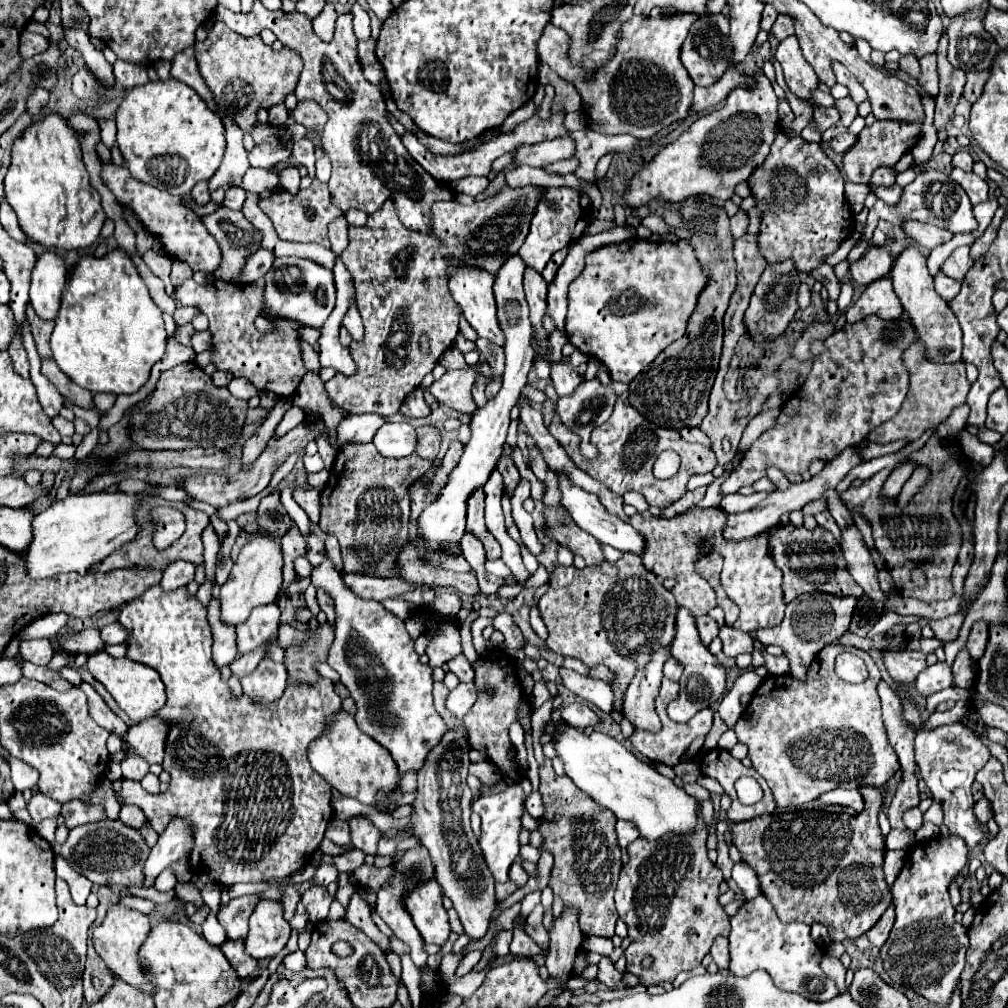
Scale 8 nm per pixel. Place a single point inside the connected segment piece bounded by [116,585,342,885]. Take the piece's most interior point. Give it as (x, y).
(240, 773)

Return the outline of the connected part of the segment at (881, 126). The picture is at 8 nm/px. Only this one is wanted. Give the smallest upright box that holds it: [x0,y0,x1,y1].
[844,121,922,183]

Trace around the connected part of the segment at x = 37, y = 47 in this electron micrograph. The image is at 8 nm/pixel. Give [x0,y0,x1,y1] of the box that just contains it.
[20,31,50,59]

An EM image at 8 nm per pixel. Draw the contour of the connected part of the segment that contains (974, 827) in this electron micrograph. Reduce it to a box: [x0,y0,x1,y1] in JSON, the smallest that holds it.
[916,723,990,851]

